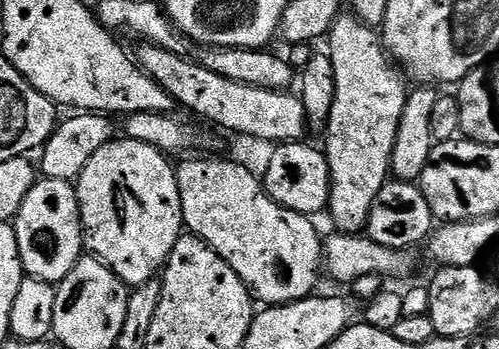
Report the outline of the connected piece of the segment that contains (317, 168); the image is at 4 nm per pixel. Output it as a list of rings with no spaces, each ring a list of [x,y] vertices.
[[[306,140],[283,142],[275,145],[271,150],[274,151],[271,152],[270,159],[266,162],[266,174],[261,175],[267,196],[276,200],[276,204],[280,204],[292,212],[300,212],[307,216],[315,216],[314,214],[320,213],[321,210],[323,213],[330,205],[330,169],[325,153],[319,147],[317,150],[316,147],[309,146]]]

